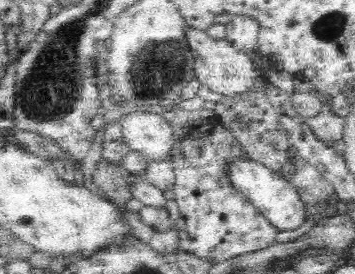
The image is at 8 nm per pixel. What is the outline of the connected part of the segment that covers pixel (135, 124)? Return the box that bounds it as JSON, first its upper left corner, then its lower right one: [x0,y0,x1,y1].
[120,112,174,161]

